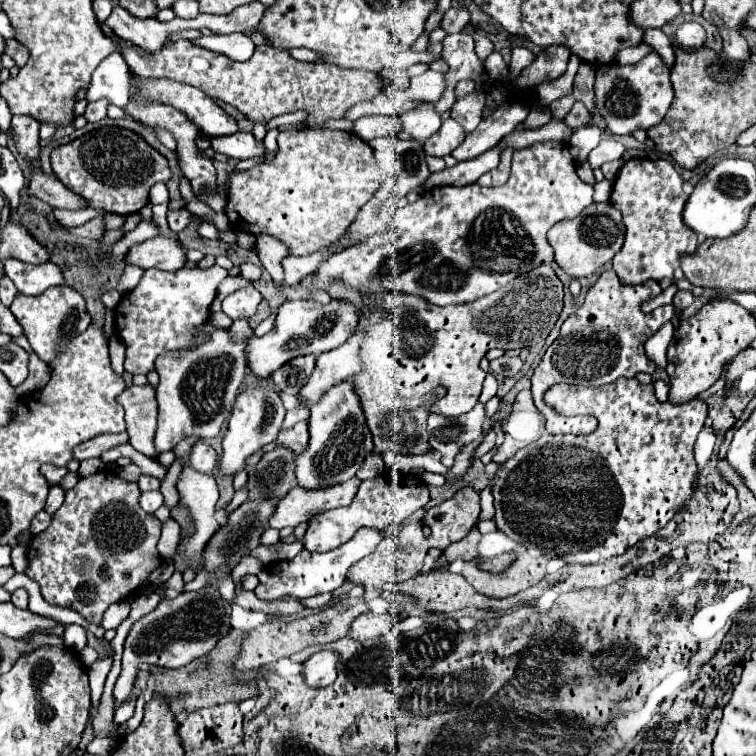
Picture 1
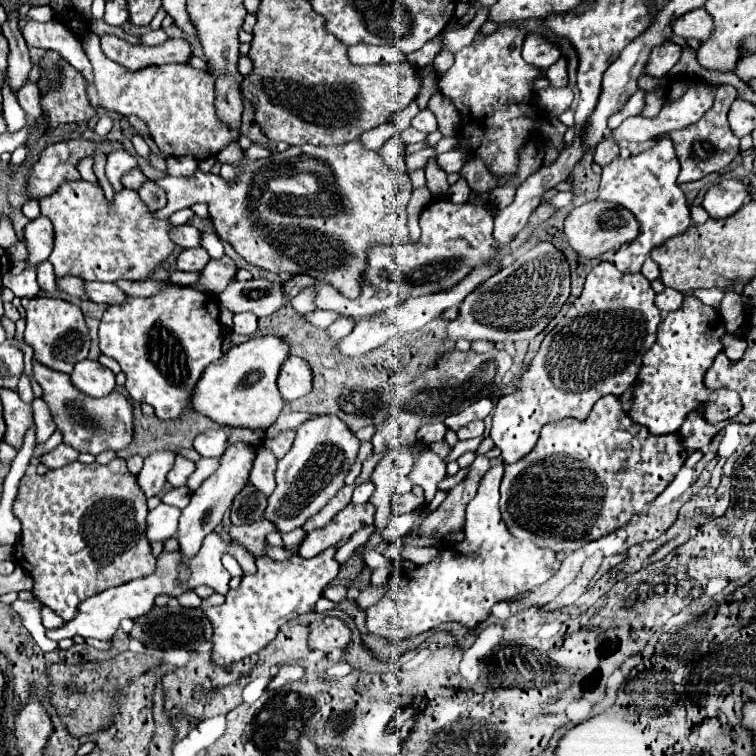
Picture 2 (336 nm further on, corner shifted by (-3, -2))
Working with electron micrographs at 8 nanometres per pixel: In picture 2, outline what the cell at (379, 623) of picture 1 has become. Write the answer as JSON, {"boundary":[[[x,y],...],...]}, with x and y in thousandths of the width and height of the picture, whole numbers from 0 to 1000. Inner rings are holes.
{"boundary":[[[431,815],[426,820],[423,828],[418,828],[410,836],[407,852],[413,860],[429,860],[429,862],[442,862],[442,860],[452,860],[458,857],[458,852],[463,849],[466,833],[460,831],[460,825],[444,815]]]}

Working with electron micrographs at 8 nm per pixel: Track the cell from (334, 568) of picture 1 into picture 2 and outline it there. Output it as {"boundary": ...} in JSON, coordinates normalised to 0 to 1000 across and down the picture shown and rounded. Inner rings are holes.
{"boundary":[[[434,725],[426,733],[405,741],[394,733],[381,741],[365,743],[360,738],[344,735],[339,738],[341,757],[333,762],[323,762],[315,780],[304,780],[299,786],[299,796],[291,802],[272,804],[270,812],[283,828],[283,876],[288,881],[315,876],[325,868],[347,860],[357,847],[362,847],[368,831],[397,815],[415,807],[418,796],[426,788],[426,780],[447,762],[450,746],[442,738],[444,725]]]}

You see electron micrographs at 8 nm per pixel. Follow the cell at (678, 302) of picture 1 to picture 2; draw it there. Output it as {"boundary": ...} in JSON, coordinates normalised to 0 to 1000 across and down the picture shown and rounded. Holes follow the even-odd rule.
{"boundary":[[[878,381],[878,386],[873,386],[868,392],[868,405],[873,410],[878,410],[878,413],[889,413],[889,410],[899,407],[902,397],[905,397],[905,389],[902,386],[894,386],[892,381]]]}

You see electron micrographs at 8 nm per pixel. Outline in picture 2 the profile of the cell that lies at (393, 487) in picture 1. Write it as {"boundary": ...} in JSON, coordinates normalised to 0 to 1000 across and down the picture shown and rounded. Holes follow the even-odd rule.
{"boundary":[[[489,664],[476,667],[476,669],[460,667],[455,675],[450,675],[442,683],[442,688],[437,693],[431,693],[423,701],[410,704],[407,712],[402,714],[402,720],[397,722],[394,733],[402,738],[413,738],[413,735],[429,730],[429,725],[463,714],[466,706],[476,704],[481,696],[495,693],[495,680],[497,680],[497,669]]]}

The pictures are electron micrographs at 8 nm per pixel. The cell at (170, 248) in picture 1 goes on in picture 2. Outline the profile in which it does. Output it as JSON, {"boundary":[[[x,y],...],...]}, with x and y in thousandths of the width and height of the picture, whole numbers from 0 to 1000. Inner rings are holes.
{"boundary":[[[249,328],[249,331],[238,333],[233,354],[243,357],[243,360],[265,360],[275,349],[275,344],[278,344],[278,339],[270,328]]]}

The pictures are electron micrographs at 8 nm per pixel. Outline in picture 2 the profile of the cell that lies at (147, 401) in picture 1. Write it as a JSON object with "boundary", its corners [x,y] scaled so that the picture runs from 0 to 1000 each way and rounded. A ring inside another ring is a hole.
{"boundary":[[[116,474],[98,484],[93,503],[106,519],[111,519],[122,526],[138,526],[138,524],[148,521],[153,513],[148,489],[138,487],[132,479],[122,479]]]}

